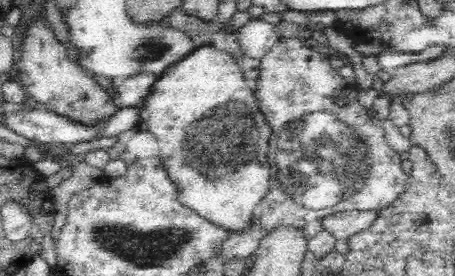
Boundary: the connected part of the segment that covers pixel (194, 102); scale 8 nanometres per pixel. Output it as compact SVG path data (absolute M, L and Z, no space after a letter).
M210 44L195 48L184 60L168 66L164 74L153 83L149 96L144 100L144 108L150 113L150 119L143 128L152 132L157 139L159 156L177 188L178 199L202 218L231 232L231 235L250 226L258 204L268 193L270 182L267 150L273 131L258 108L255 92L244 80L244 73L236 57Z

